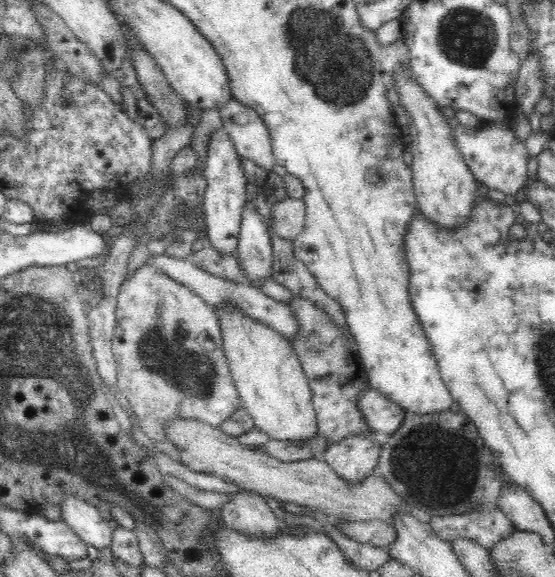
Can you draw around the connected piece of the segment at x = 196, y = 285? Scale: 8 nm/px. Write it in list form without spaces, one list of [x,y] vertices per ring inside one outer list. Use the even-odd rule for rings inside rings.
[[[160,254],[149,258],[148,265],[159,269],[175,279],[178,283],[185,285],[191,289],[198,297],[201,297],[209,306],[220,305],[220,303],[233,303],[237,305],[246,316],[271,327],[278,332],[288,343],[290,343],[295,335],[298,333],[299,325],[296,320],[296,313],[288,304],[277,302],[276,300],[266,296],[264,292],[258,290],[254,286],[248,284],[238,283],[236,281],[228,280],[224,277],[216,277],[206,270],[199,268],[188,258],[171,257],[166,254]]]

